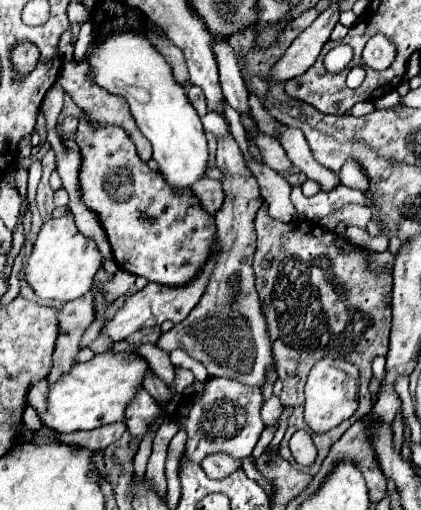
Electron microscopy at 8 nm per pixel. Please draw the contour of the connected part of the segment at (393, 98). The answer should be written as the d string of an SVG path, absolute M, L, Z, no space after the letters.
M392 90L391 92L386 93L384 96L381 96L381 98L375 102L375 106L379 110L391 110L391 108L395 108L399 102L399 92L397 92L397 90Z

